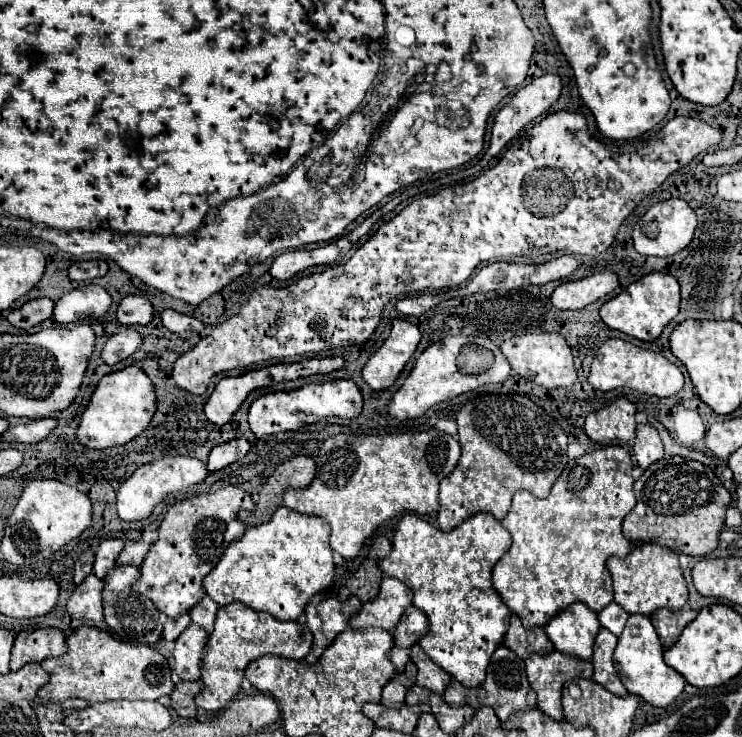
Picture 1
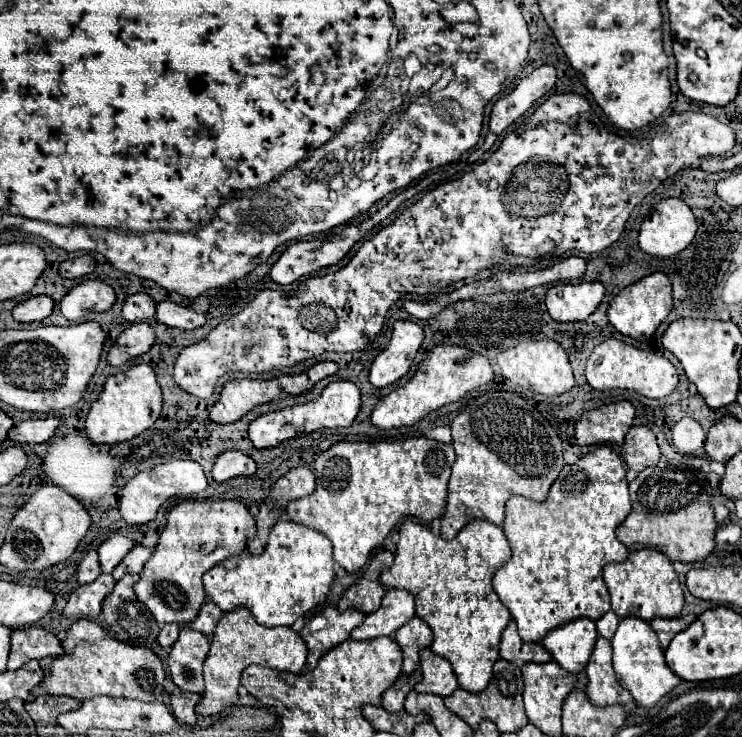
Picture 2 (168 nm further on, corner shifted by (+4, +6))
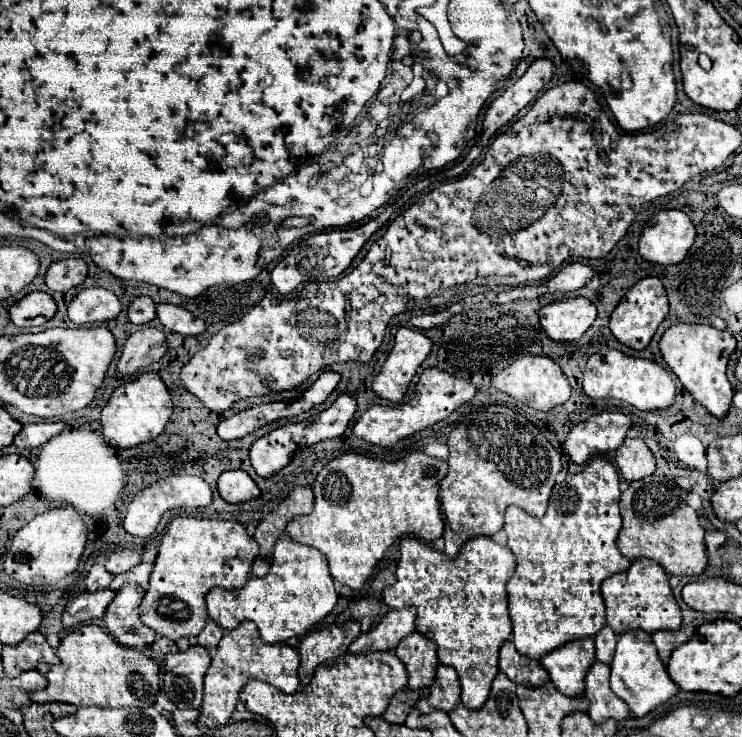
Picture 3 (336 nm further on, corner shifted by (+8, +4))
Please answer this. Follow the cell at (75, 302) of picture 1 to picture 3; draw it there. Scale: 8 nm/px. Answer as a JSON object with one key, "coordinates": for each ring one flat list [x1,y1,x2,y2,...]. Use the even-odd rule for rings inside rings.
{"coordinates":[[105,288,81,290,69,304,69,318,75,324,97,324,117,318,121,312,119,298]]}

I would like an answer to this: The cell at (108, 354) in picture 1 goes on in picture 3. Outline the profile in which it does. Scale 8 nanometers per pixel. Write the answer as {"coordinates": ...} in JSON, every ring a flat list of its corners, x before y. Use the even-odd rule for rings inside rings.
{"coordinates":[[147,326,145,330,139,330,131,334,125,342,123,354,117,362,117,370,123,376,133,376,141,372,145,366,159,362,167,352,167,336,161,328]]}

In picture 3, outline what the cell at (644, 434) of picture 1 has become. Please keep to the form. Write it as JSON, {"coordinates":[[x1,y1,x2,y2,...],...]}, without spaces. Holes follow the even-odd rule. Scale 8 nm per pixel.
{"coordinates":[[625,438,621,448,615,452,615,462,627,482,641,480,655,472,655,458,639,438]]}

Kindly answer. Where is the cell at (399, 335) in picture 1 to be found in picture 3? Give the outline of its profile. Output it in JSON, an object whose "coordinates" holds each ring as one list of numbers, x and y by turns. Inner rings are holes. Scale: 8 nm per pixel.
{"coordinates":[[399,328,395,336,395,346,383,366,383,370,373,380,373,392,389,402,401,402,417,368,425,362,431,352,431,340,419,330]]}

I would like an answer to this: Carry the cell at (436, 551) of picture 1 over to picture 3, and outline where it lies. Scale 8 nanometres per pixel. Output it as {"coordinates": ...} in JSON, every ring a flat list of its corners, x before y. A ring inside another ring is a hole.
{"coordinates":[[487,536,471,538,459,552,457,558,449,560,445,552,437,552,417,538,403,538,401,560,397,566,397,582,383,592,383,602,401,610,405,606,417,608,417,632,437,644,437,656,443,666,457,670,461,682,461,702,469,710,479,710,489,698,491,684,499,674,499,648,511,638,511,618,507,610,507,590,505,584,515,572,515,556,507,546,499,546]]}

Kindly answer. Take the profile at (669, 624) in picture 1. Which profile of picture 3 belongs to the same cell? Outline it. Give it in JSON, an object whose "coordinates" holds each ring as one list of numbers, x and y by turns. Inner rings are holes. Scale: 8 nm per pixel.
{"coordinates":[[683,626,681,630,677,630,673,634,669,634,669,630,653,634,653,642,657,646,657,652,659,652,659,658,663,660,663,664,669,662,669,658,671,658,671,654,673,654,675,648,679,648,681,644,685,644,685,642,691,640,693,632,695,632,693,626]]}

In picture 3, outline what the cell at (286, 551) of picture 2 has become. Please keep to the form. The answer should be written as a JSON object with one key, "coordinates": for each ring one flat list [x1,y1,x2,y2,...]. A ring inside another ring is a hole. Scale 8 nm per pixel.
{"coordinates":[[283,536,277,540,271,572,265,578,251,578,241,590,213,588,207,594,207,610,209,618,225,630,233,630,243,620,251,620,259,628,263,642,281,644,317,628,335,608,337,600,339,596,325,558,317,550,297,546,291,538]]}

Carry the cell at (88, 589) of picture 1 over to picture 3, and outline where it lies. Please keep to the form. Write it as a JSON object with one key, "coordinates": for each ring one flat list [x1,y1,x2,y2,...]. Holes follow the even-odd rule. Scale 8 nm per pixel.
{"coordinates":[[109,588,97,590,97,592,83,592,83,594,75,596,63,610,63,626,75,628,89,620,103,618,103,614,113,598,115,598,115,592]]}

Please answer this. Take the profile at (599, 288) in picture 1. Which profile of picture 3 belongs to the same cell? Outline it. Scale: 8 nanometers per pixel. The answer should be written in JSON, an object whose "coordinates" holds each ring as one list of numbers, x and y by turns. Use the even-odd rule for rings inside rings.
{"coordinates":[[571,298,547,304,539,310,541,328,553,342,575,342,595,322,597,308,587,298]]}

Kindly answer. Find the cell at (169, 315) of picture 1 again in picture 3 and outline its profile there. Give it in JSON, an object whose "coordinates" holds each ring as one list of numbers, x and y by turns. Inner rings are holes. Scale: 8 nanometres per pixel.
{"coordinates":[[159,304,157,318,167,330,183,336,197,336,205,332,205,322,201,318,193,316,189,310,175,304]]}

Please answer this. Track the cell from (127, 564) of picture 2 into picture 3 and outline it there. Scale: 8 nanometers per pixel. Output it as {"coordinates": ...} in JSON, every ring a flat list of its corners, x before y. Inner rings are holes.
{"coordinates":[[141,562,141,566,135,566,129,574,119,574,113,578,111,582,111,590,117,592,123,584,139,584,139,586,147,586,149,584,149,576,151,576,151,564]]}

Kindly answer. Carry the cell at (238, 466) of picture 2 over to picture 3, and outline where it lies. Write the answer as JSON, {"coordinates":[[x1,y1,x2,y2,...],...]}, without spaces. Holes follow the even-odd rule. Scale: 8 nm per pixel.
{"coordinates":[[229,470,221,474,217,488,223,500,229,504,243,504,261,496,261,490,251,480,251,476,241,470]]}

